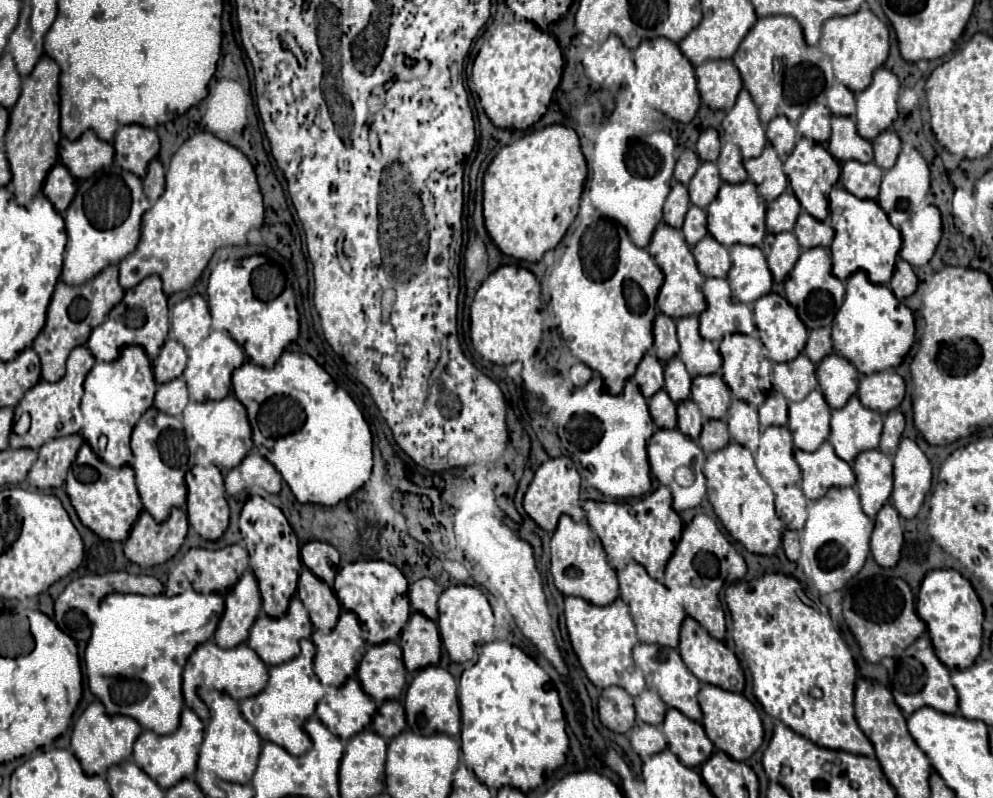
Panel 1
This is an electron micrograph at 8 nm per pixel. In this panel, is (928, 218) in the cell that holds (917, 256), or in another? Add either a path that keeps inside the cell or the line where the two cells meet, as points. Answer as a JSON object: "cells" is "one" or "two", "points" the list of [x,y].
{"cells":"one","points":[[925,237]]}

